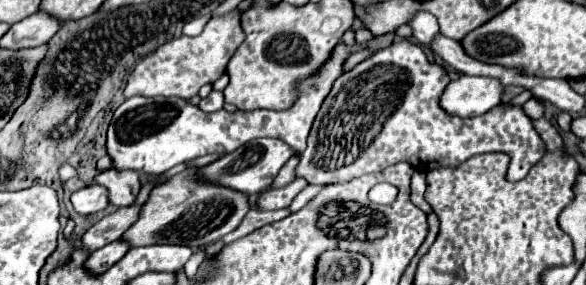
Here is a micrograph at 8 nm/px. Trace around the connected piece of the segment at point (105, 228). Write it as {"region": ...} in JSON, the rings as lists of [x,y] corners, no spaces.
{"region":[[[128,206],[128,208],[118,208],[114,214],[104,216],[98,224],[94,224],[84,236],[82,236],[82,250],[96,252],[102,246],[118,240],[132,222],[138,218],[140,206]]]}

